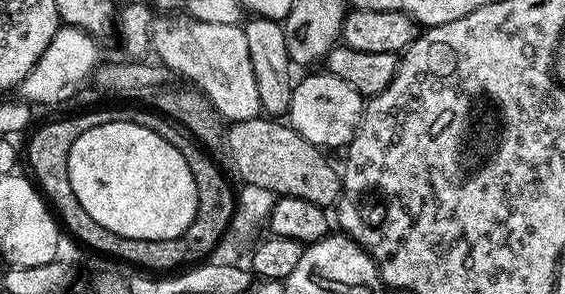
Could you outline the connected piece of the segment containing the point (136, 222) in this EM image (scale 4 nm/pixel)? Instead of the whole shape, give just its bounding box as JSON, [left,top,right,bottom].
[70,121,198,239]

